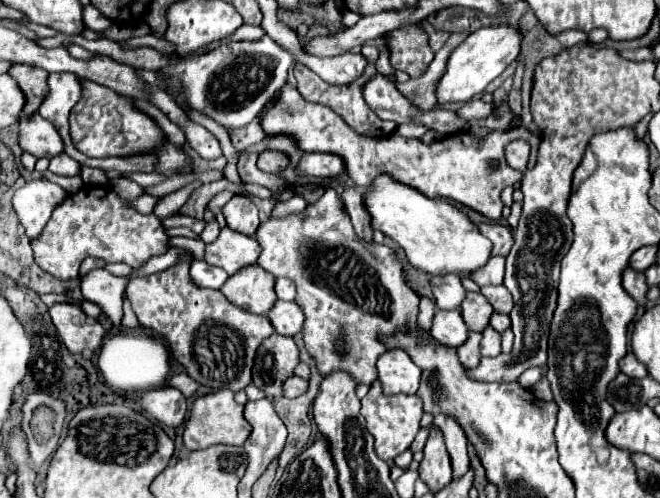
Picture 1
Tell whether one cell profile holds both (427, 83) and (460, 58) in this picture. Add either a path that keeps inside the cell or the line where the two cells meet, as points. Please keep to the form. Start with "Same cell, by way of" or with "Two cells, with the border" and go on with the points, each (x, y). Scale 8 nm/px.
Two cells, with the border (438, 104), (437, 87), (443, 75), (447, 72), (447, 63), (451, 58), (451, 53), (461, 43), (464, 43), (470, 35)

